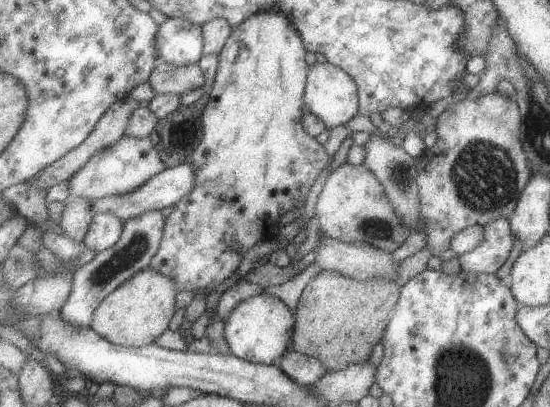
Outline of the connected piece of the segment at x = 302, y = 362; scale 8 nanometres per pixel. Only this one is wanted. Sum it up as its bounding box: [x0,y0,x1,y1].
[279,347,329,387]

